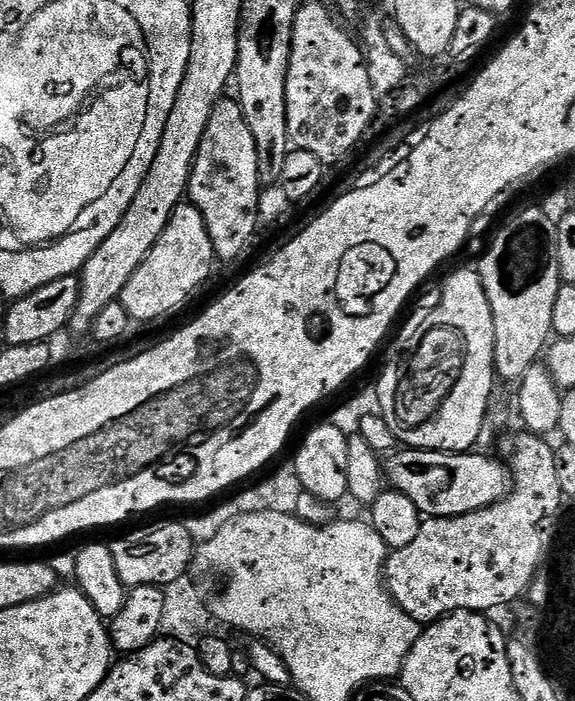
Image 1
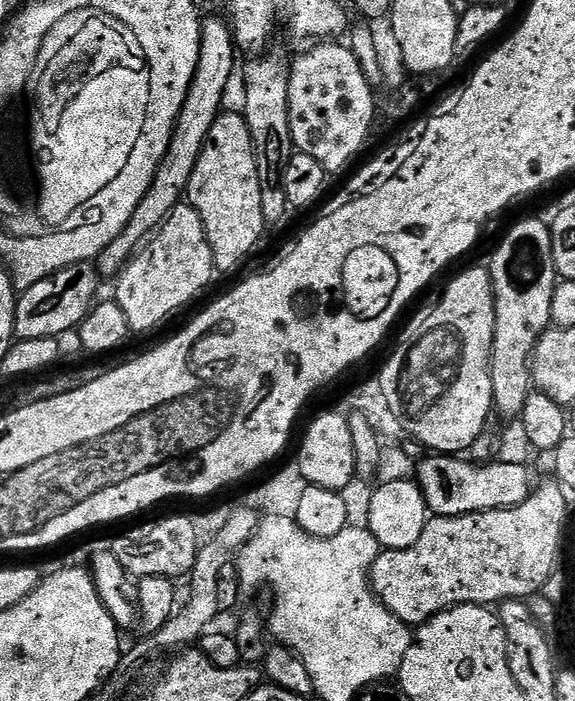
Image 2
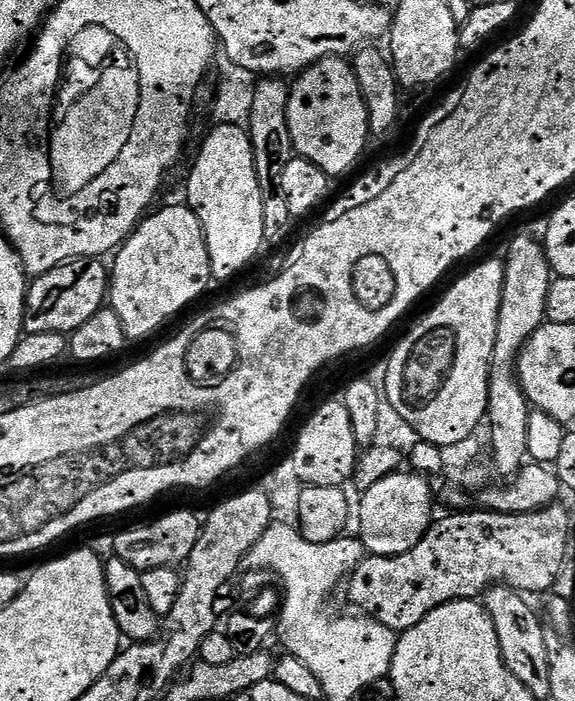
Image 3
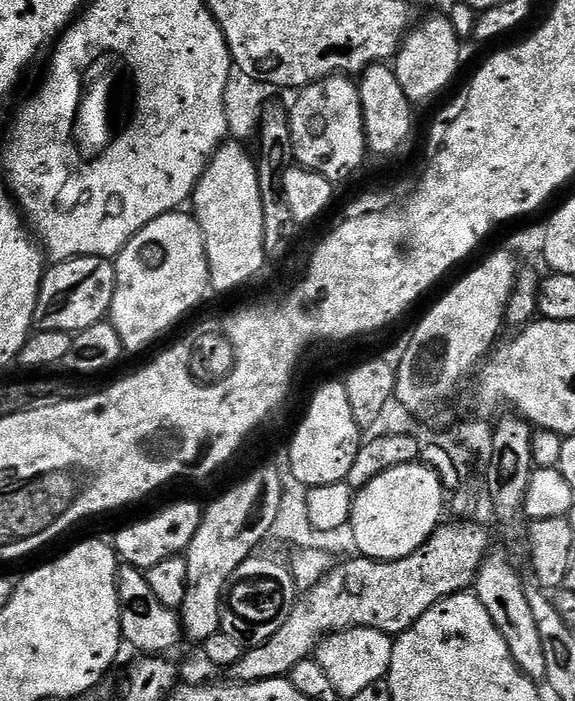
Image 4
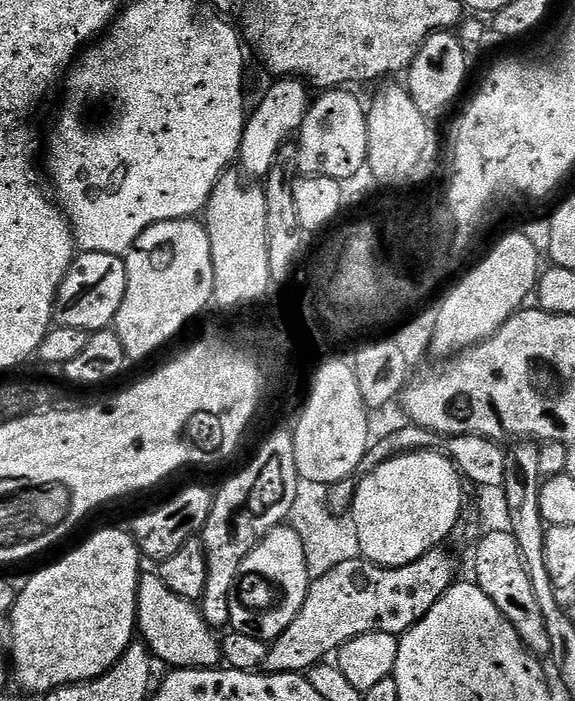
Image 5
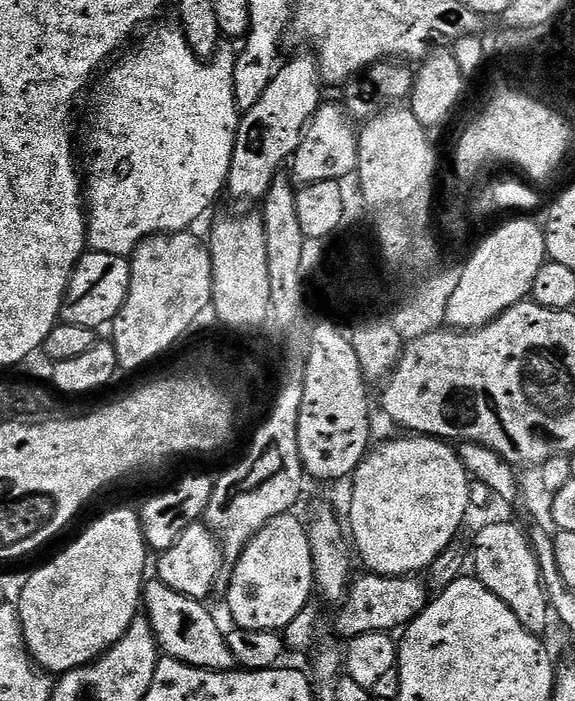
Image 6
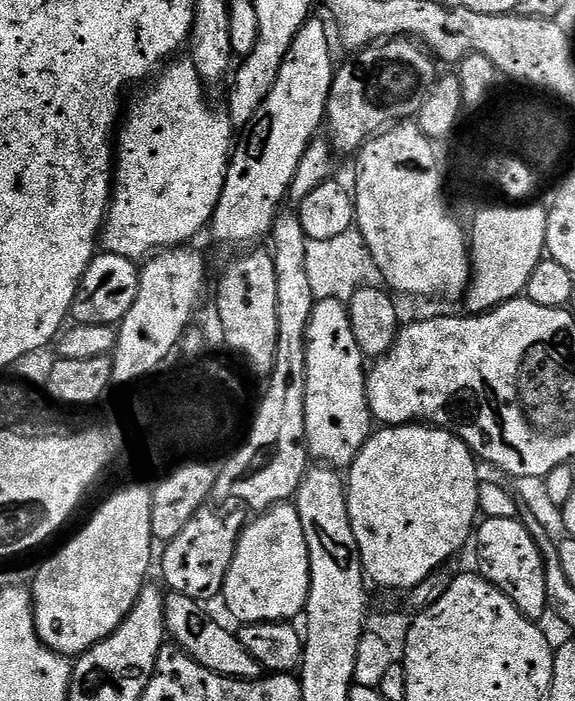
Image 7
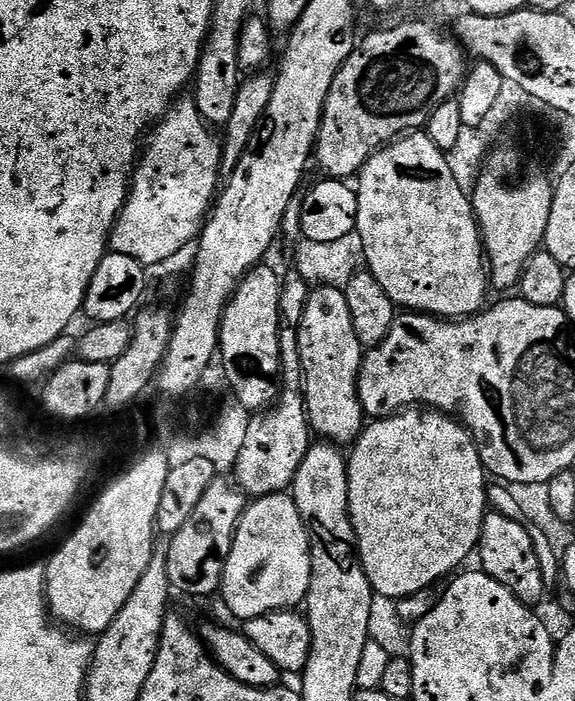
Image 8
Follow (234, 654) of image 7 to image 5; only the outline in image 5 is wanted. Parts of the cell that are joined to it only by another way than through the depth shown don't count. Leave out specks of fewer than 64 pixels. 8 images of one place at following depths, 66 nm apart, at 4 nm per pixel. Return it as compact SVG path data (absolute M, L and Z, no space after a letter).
M141 575L136 588L136 632L149 652L157 661L169 664L169 669L178 668L215 668L221 663L220 640L212 637L213 629L205 622L203 613L193 601L173 596L160 582L159 575Z

